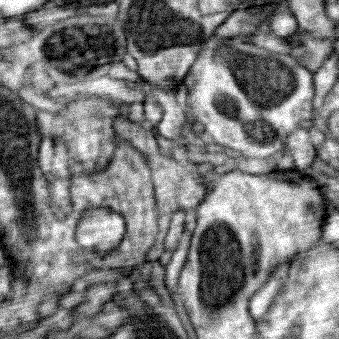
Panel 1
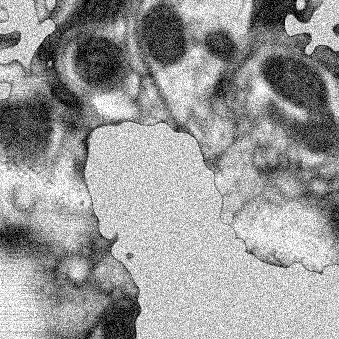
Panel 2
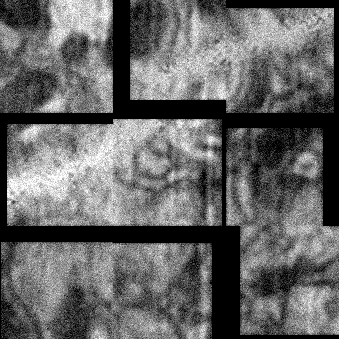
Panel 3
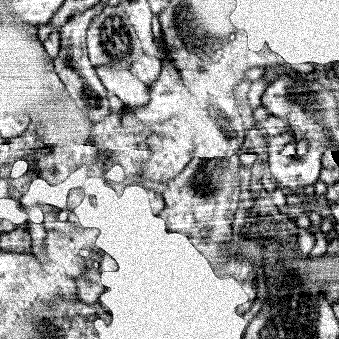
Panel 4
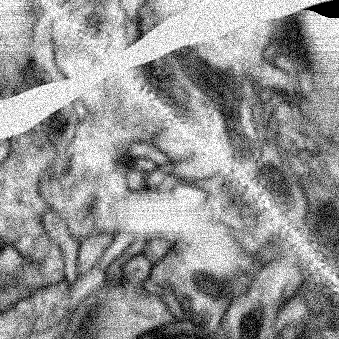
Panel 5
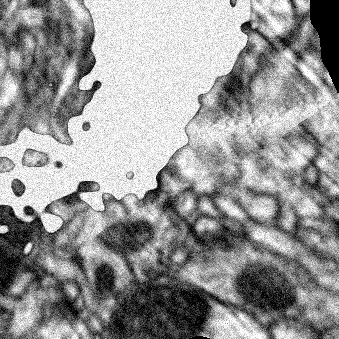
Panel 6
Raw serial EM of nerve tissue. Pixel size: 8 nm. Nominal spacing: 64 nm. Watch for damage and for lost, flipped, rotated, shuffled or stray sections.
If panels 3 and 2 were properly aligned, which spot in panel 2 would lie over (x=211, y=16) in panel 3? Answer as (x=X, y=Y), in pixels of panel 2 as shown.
(x=105, y=19)

